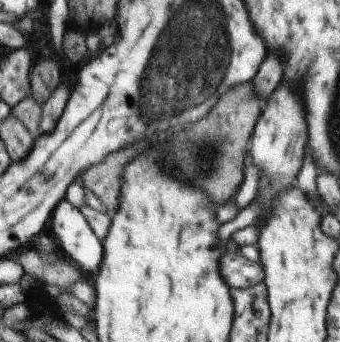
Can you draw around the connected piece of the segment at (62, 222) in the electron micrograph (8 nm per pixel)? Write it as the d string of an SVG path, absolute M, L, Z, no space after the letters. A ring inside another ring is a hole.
M66 198L58 202L51 213L48 229L65 258L89 274L99 269L104 259L102 240L94 235L82 212Z

